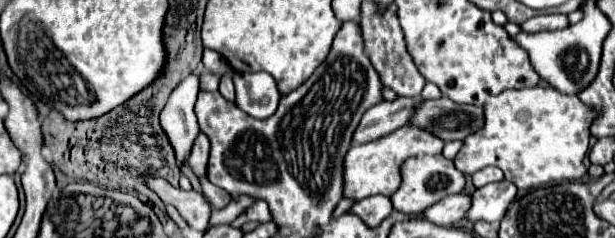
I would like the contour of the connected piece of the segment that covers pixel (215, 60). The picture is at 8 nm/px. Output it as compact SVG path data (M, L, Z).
M205 48L203 50L202 62L206 68L218 76L232 76L234 74L234 70L228 64L224 64L222 56L214 50Z

